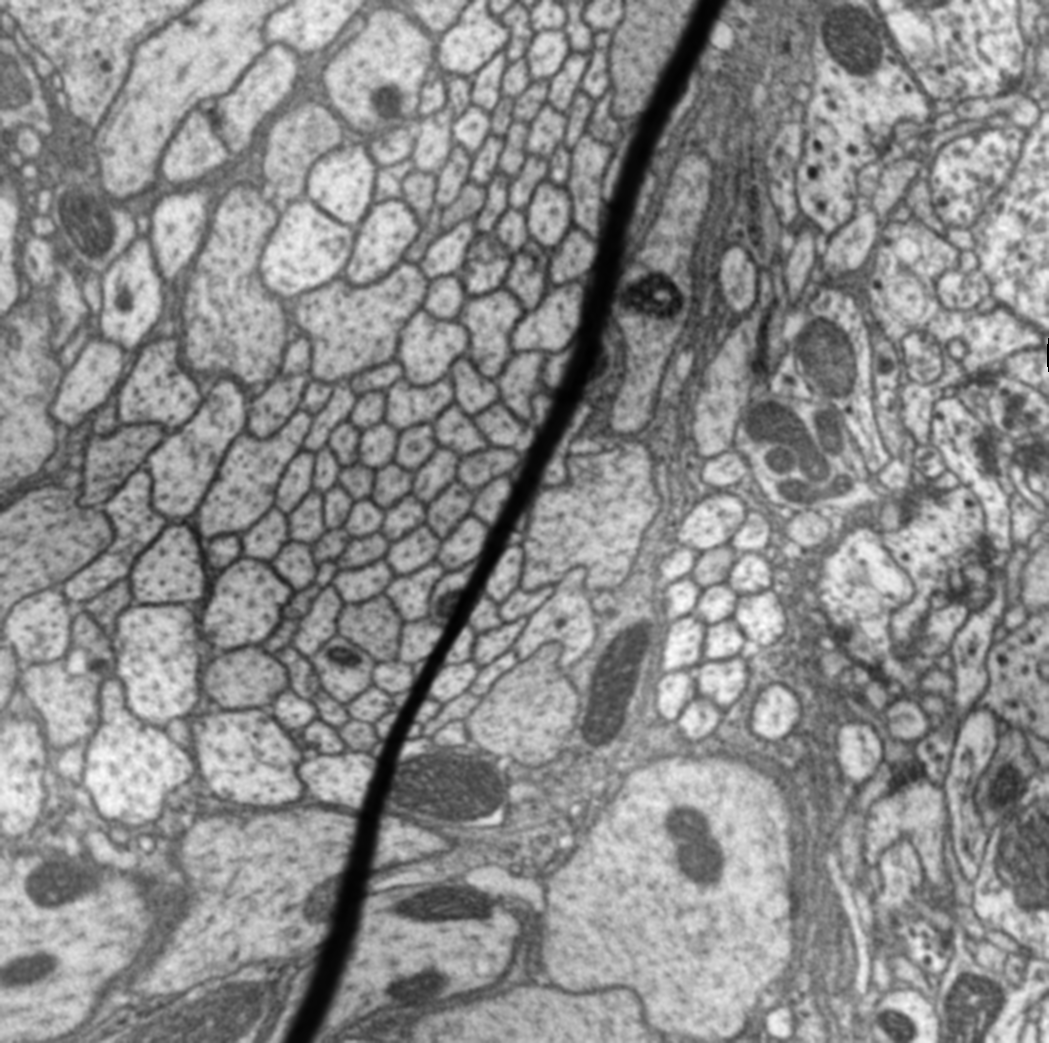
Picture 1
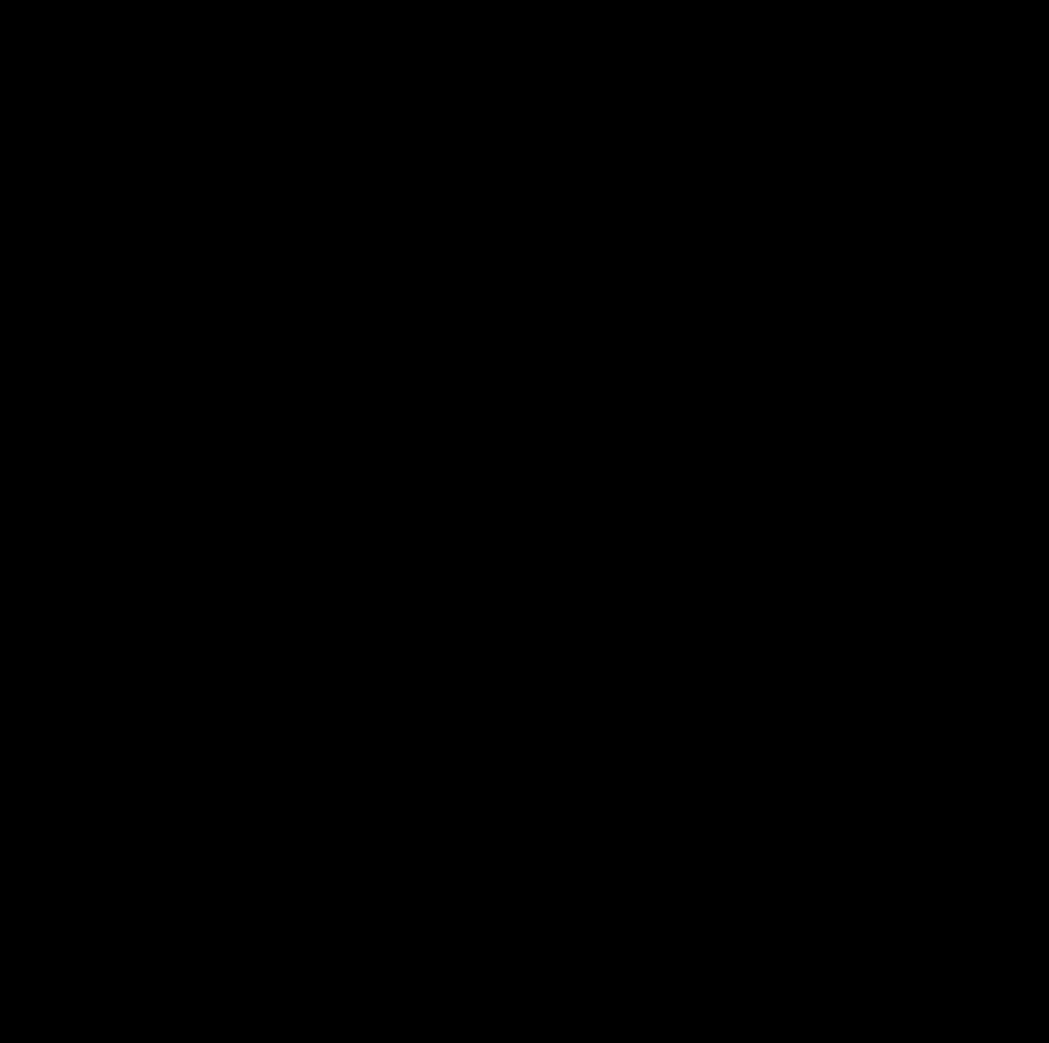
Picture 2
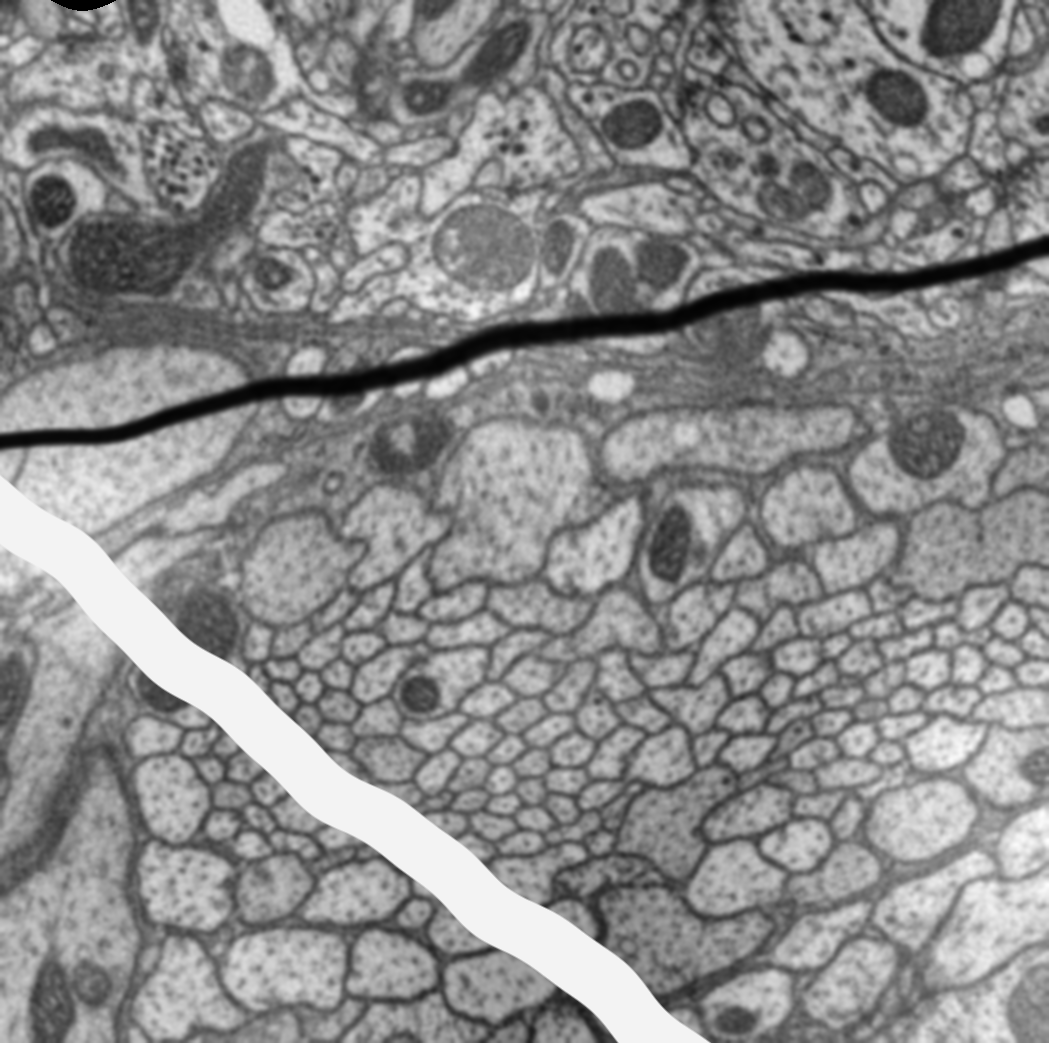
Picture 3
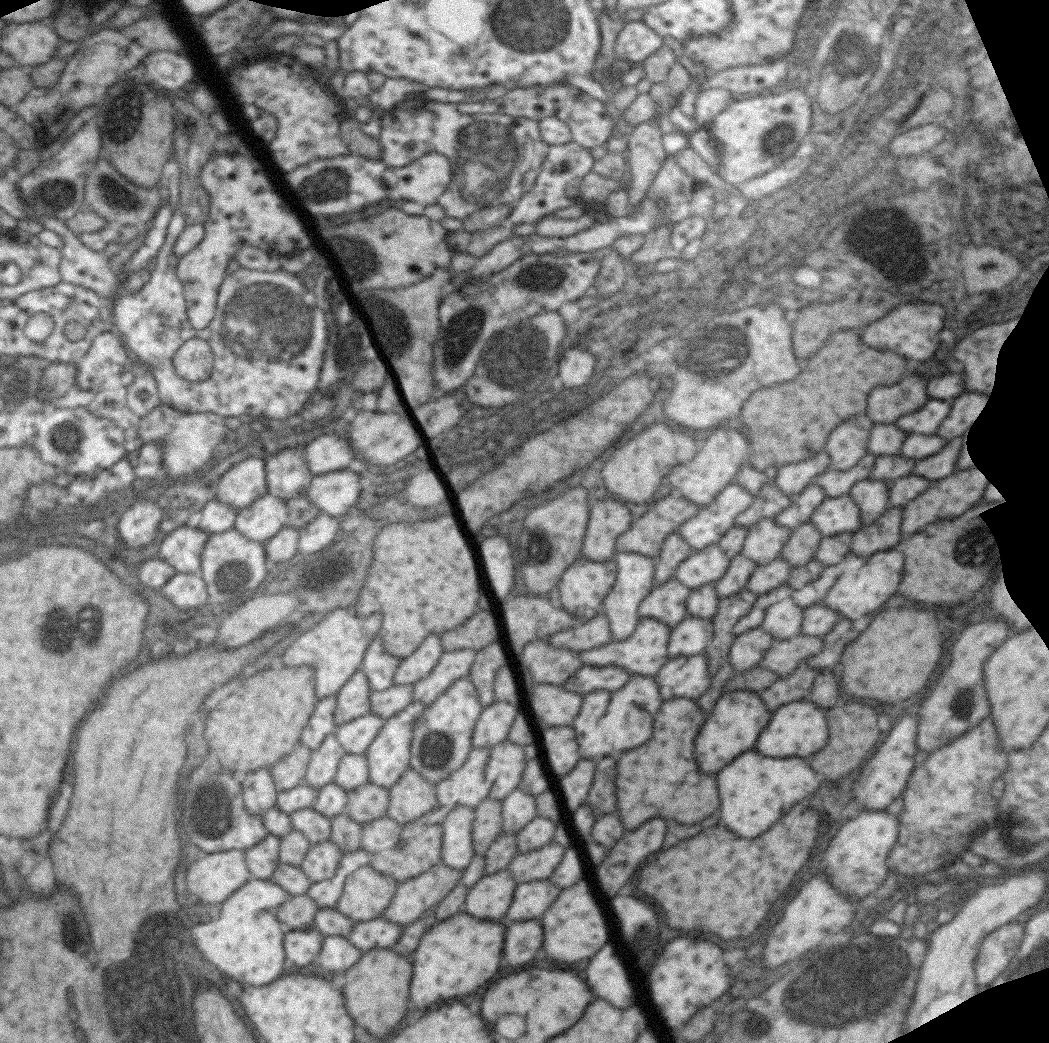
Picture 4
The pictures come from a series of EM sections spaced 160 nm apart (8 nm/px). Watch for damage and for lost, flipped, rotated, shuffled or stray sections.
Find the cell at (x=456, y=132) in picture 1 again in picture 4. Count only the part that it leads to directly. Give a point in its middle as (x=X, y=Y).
(x=783, y=620)

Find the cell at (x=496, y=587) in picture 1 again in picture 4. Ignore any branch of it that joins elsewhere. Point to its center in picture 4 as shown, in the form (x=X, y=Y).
(x=412, y=669)

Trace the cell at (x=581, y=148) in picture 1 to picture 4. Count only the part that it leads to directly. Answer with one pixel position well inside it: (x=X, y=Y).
(x=712, y=521)

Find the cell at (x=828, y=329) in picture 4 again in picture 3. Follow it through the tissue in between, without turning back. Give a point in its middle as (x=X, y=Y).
(x=1030, y=465)

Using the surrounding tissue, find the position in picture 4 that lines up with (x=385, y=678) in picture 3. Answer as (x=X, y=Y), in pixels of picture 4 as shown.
(x=401, y=737)

